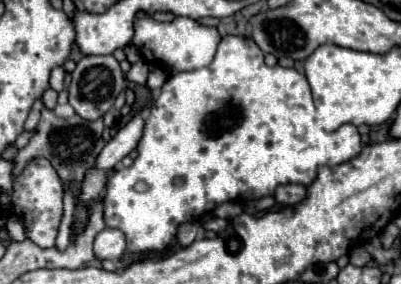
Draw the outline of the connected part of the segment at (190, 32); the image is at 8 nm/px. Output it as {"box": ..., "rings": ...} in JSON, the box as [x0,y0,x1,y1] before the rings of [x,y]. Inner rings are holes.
{"box":[133,17,221,71],"rings":[[[175,17],[171,23],[157,23],[157,21],[135,21],[135,37],[133,45],[139,49],[145,61],[163,63],[177,71],[191,71],[205,67],[213,61],[221,35],[215,27],[203,27],[189,17]]]}

